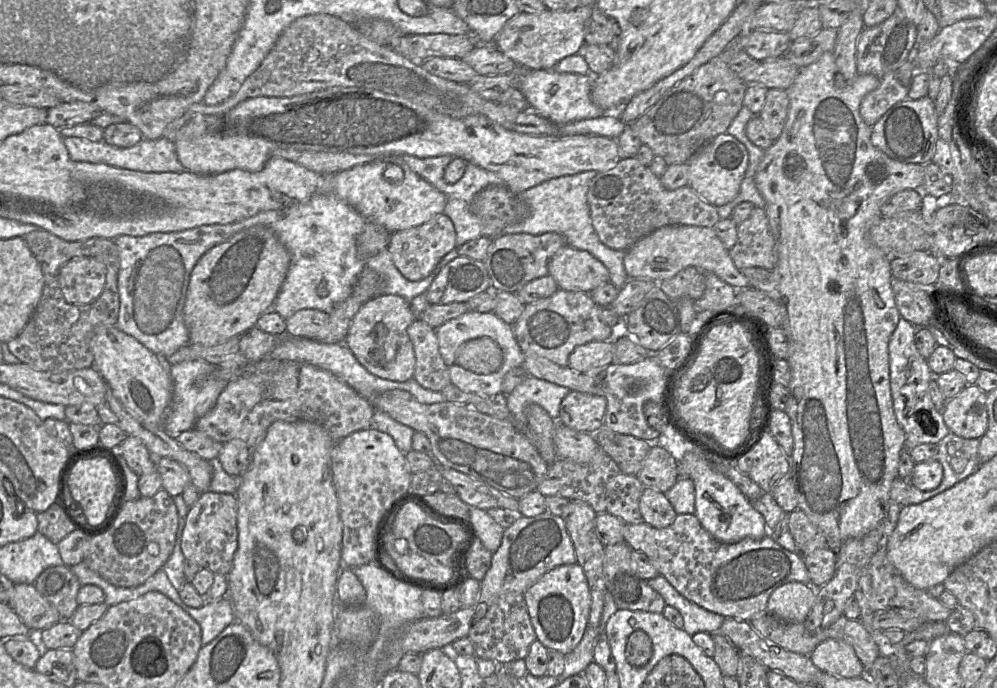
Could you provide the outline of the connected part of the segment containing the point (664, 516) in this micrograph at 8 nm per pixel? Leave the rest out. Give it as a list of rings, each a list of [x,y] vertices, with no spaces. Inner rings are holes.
[[[649,487],[643,488],[639,509],[643,522],[658,529],[671,525],[678,515],[664,493]]]

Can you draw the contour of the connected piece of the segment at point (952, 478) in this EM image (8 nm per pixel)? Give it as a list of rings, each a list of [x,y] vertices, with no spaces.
[[[951,432],[941,439],[937,443],[938,453],[936,460],[943,467],[942,481],[937,488],[924,491],[924,494],[911,488],[911,504],[920,504],[922,503],[921,497],[930,499],[971,475],[979,467],[979,443],[980,439],[978,438],[967,439]]]

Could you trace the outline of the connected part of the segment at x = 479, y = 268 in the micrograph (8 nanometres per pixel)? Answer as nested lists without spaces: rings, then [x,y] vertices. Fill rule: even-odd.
[[[458,256],[441,269],[425,294],[430,305],[466,303],[489,289],[491,281],[483,262]]]

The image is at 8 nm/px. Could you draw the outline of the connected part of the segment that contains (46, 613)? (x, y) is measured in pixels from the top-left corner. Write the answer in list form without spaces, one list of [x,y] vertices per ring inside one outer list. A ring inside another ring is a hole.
[[[14,584],[12,597],[7,603],[30,630],[44,630],[61,621],[57,609],[43,598],[33,584]]]

